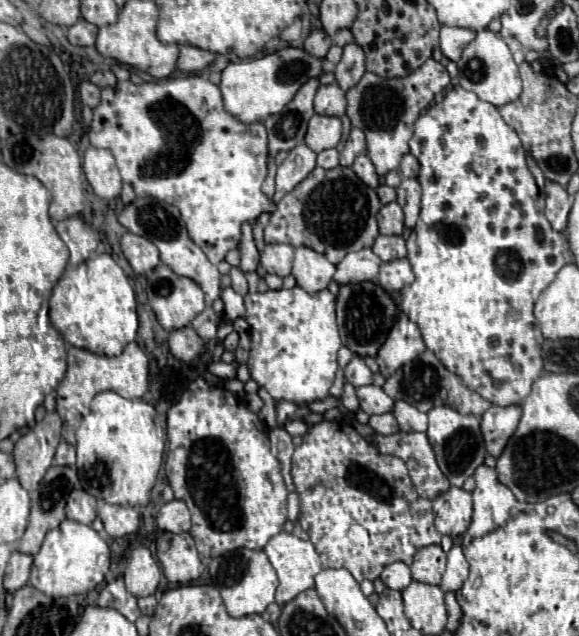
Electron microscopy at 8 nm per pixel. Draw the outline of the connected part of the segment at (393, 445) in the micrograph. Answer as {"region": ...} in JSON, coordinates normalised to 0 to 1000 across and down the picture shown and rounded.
{"region":[[[691,678],[684,684],[649,684],[646,693],[663,715],[691,719],[701,728],[722,778],[750,785],[756,772],[770,772],[770,766],[777,766],[770,747],[763,747],[753,731],[750,709],[732,681]]]}

